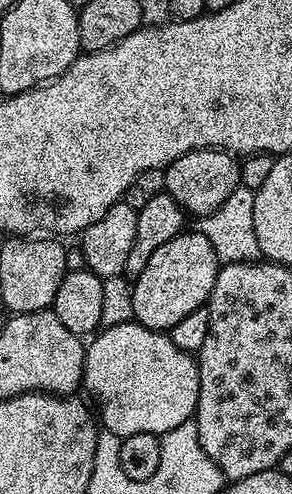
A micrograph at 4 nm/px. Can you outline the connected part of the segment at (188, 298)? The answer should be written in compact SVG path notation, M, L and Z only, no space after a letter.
M184 231L179 237L168 239L168 243L164 243L164 247L156 247L156 251L152 251L152 259L148 259L144 271L140 271L140 275L133 278L134 294L130 297L130 305L134 308L133 320L137 321L139 325L149 329L169 331L173 325L180 323L180 319L184 319L184 315L192 315L192 311L203 308L209 302L220 262L216 251L213 250L212 243L205 235L201 231L190 232Z

